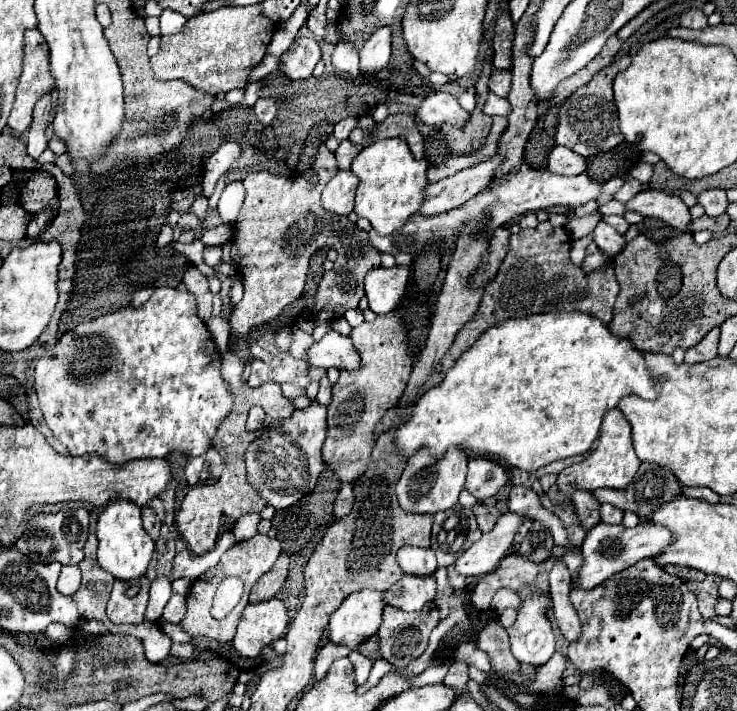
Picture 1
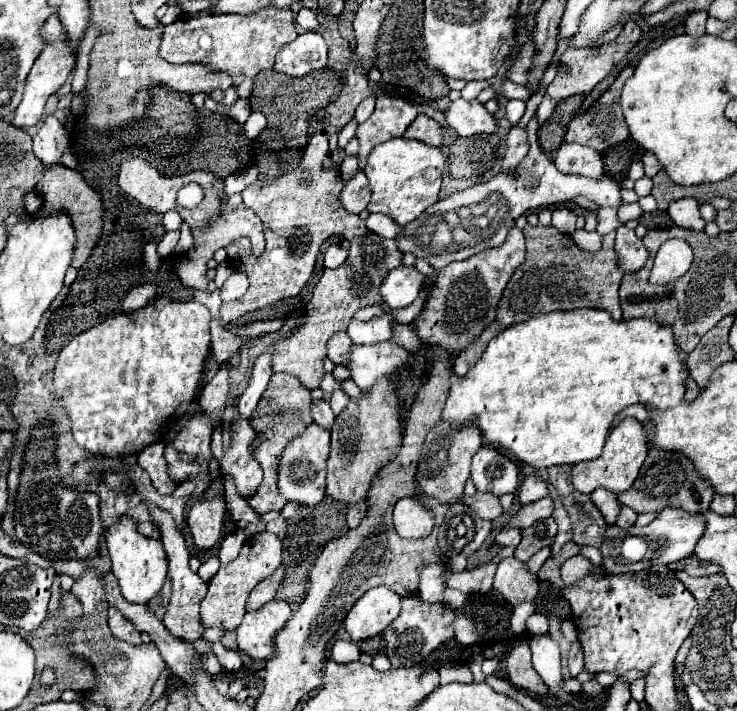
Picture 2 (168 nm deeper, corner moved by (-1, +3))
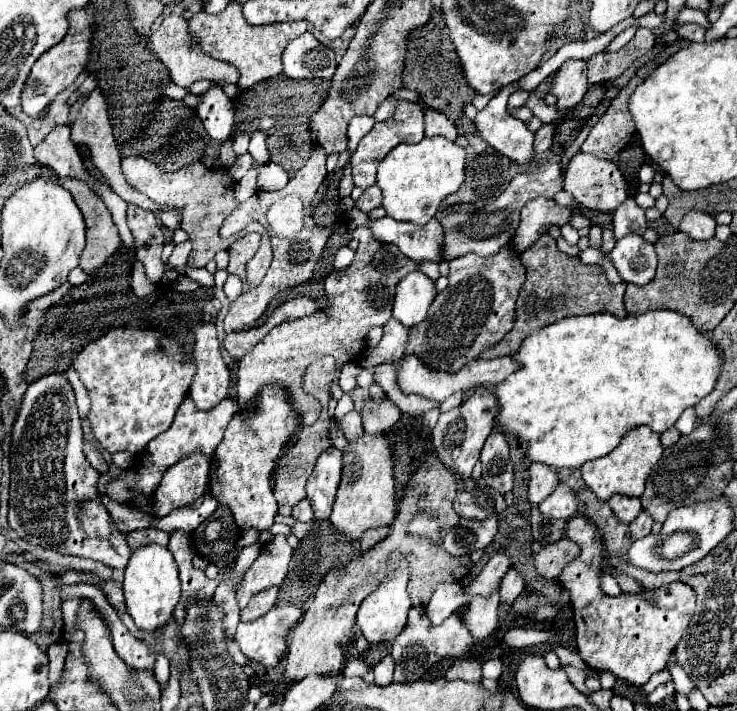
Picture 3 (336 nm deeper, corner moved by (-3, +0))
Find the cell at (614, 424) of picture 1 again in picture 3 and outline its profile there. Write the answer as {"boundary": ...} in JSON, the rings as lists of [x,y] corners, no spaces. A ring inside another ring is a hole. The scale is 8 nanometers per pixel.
{"boundary":[[[648,426],[634,428],[634,432],[628,432],[622,438],[622,444],[618,448],[614,448],[610,454],[586,462],[580,468],[582,478],[600,500],[610,500],[614,494],[640,496],[644,492],[646,478],[650,476],[650,472],[656,466],[656,462],[662,458],[662,450],[664,448],[660,444],[660,434],[652,432]]]}

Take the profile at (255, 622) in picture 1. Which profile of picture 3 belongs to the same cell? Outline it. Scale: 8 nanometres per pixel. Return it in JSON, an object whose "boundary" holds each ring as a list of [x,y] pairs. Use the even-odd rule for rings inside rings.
{"boundary":[[[276,606],[262,618],[240,622],[234,638],[250,660],[272,668],[286,656],[288,632],[300,618],[302,610],[298,606]]]}

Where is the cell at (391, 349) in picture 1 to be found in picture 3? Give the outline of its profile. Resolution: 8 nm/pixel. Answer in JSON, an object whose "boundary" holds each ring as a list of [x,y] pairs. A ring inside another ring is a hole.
{"boundary":[[[364,434],[358,442],[350,442],[350,446],[344,450],[342,482],[336,494],[330,522],[336,528],[336,532],[352,540],[360,540],[362,534],[370,528],[390,526],[394,522],[394,516],[394,460],[390,454],[390,444],[382,434]]]}

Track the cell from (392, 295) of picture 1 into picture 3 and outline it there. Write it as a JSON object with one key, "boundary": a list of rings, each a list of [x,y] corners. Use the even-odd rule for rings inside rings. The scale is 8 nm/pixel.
{"boundary":[[[412,272],[396,288],[392,316],[406,328],[420,324],[436,298],[436,284],[424,272]]]}

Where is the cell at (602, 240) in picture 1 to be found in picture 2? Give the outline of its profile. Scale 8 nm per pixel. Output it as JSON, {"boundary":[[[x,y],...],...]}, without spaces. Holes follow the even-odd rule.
{"boundary":[[[620,225],[616,229],[616,247],[614,251],[620,255],[620,265],[624,271],[638,271],[640,267],[644,267],[646,259],[648,259],[648,251],[642,245],[642,239],[636,237],[636,233],[632,229],[628,229],[626,225]]]}

